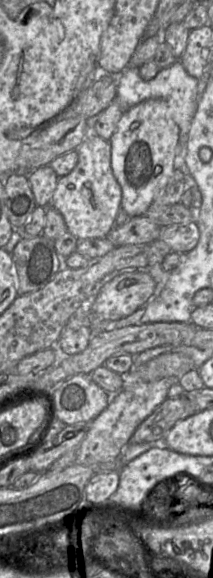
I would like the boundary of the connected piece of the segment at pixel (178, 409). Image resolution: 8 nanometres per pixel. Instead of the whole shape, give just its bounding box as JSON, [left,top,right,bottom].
[130,392,195,444]

